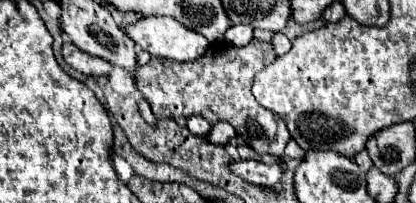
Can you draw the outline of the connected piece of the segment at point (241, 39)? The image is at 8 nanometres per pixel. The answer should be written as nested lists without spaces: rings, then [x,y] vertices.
[[[231,26],[225,32],[225,40],[233,46],[245,46],[253,40],[253,28],[249,28],[249,26]]]

